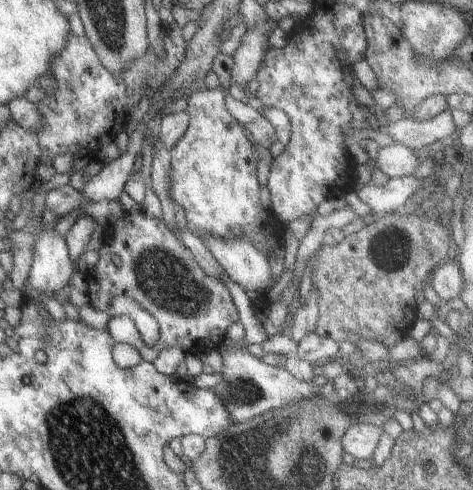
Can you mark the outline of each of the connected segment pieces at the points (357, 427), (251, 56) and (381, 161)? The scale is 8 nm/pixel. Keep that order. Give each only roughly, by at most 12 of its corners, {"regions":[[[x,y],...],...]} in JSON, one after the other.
{"regions":[[[346,426],[341,448],[346,459],[369,459],[382,426]],[[271,16],[245,32],[232,54],[231,84],[246,86],[277,25]],[[379,147],[374,168],[391,177],[410,176],[420,165],[415,149]]]}

